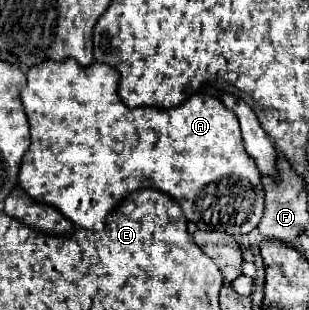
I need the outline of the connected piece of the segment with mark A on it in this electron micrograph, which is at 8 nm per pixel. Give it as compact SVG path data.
M46 60L38 66L32 66L26 74L28 84L26 88L22 88L20 96L22 96L22 104L30 122L30 134L32 134L32 144L26 150L22 164L20 164L20 174L18 174L18 182L22 186L22 190L34 200L34 202L42 202L42 204L50 204L56 210L60 210L62 214L66 214L66 218L70 218L78 228L86 228L86 230L94 230L100 232L106 226L106 218L108 214L134 190L140 188L154 188L160 192L166 192L168 196L176 198L176 202L182 206L184 214L188 220L192 220L200 230L222 230L226 234L238 236L238 234L248 234L250 230L254 230L264 214L264 188L262 188L262 180L260 180L260 172L254 164L254 160L248 156L248 152L244 150L244 142L240 138L240 126L238 120L234 116L232 110L228 110L226 106L222 106L222 102L214 96L208 94L192 94L186 102L182 102L182 106L174 106L170 110L160 110L160 108L128 108L122 104L120 96L118 96L118 80L120 74L108 66L108 64L100 64L94 62L92 66L80 66L78 62L66 60L66 62L54 62L54 60Z

